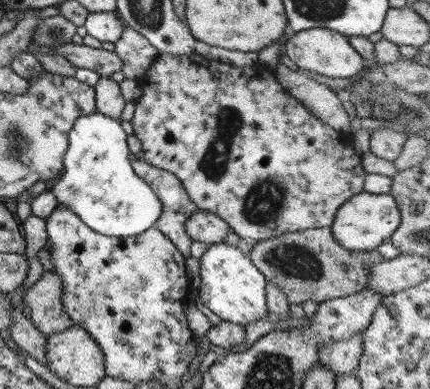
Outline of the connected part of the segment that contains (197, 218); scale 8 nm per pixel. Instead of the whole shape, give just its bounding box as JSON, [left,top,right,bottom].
[186,210,232,245]

